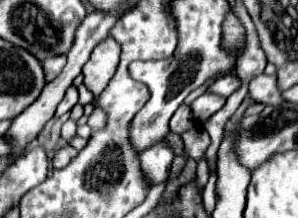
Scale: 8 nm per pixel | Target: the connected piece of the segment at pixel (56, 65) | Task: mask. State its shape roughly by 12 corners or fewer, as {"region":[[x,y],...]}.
{"region":[[65,57],[45,59],[45,83],[53,81],[65,67]]}

